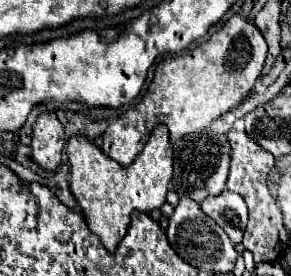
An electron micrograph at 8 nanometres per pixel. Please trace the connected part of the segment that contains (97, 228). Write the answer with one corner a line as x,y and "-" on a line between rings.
165,125
153,129
141,157
135,157
129,167
107,157
103,149
85,135
73,135
67,141
67,157
71,163
71,191
89,221
89,229
101,237
107,251
115,251
119,241
125,237
129,217
135,209
149,213
165,203
169,181
173,177
173,147

